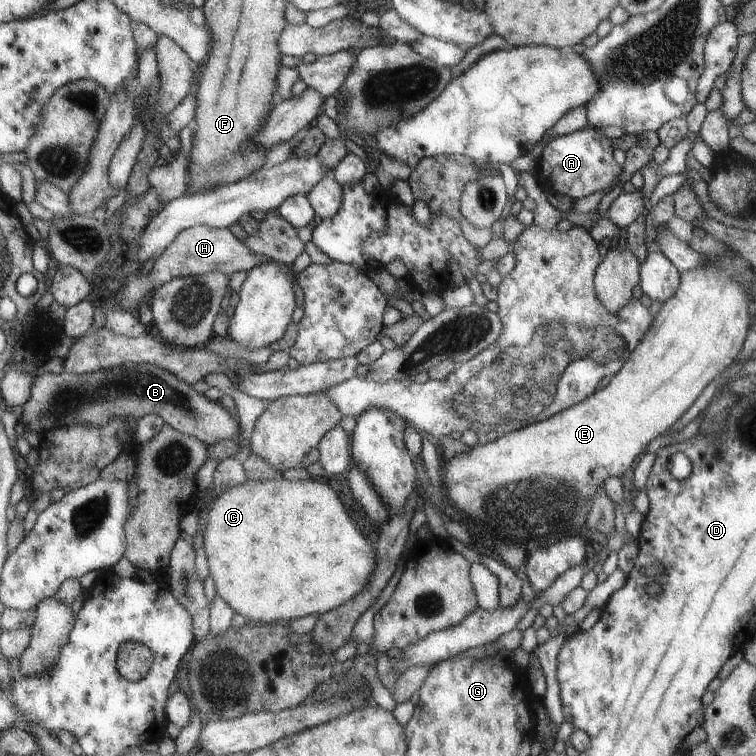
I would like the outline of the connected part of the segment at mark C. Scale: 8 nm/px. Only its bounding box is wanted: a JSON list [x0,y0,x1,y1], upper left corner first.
[204,477,378,623]

